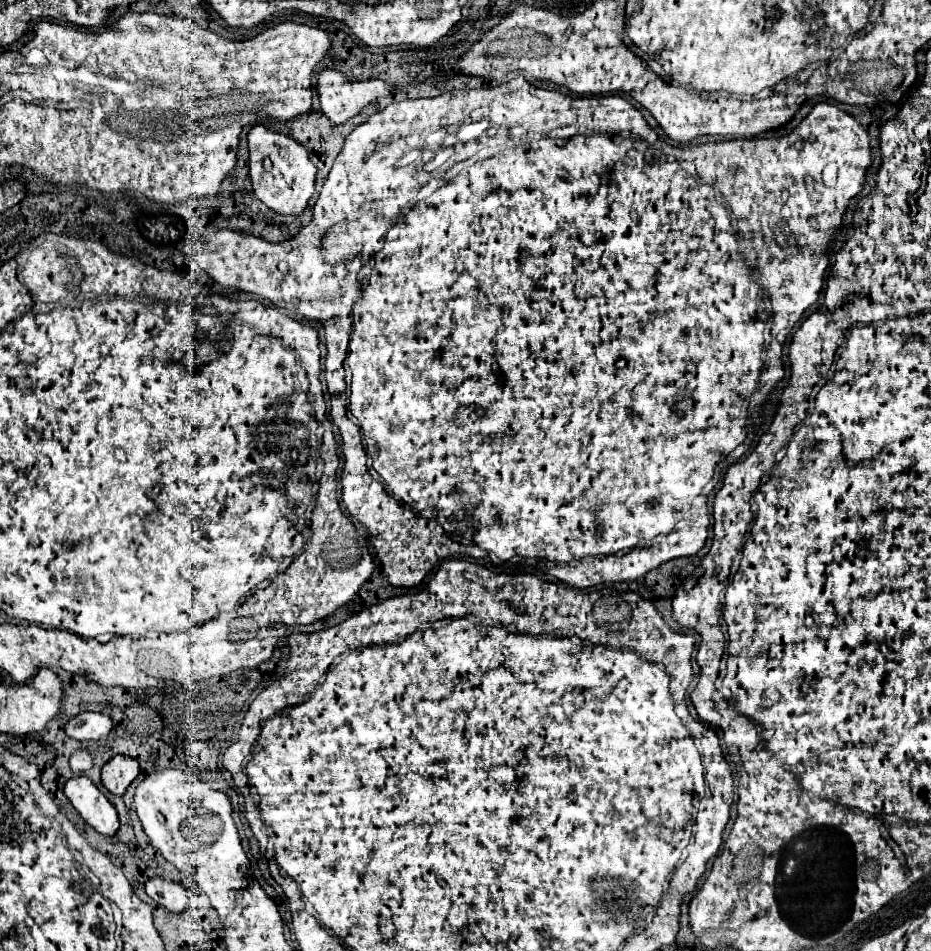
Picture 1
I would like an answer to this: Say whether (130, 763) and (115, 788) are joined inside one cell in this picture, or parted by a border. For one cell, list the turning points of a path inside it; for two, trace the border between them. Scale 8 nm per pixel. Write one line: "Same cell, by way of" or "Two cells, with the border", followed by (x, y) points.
Same cell, by way of (116, 768)

